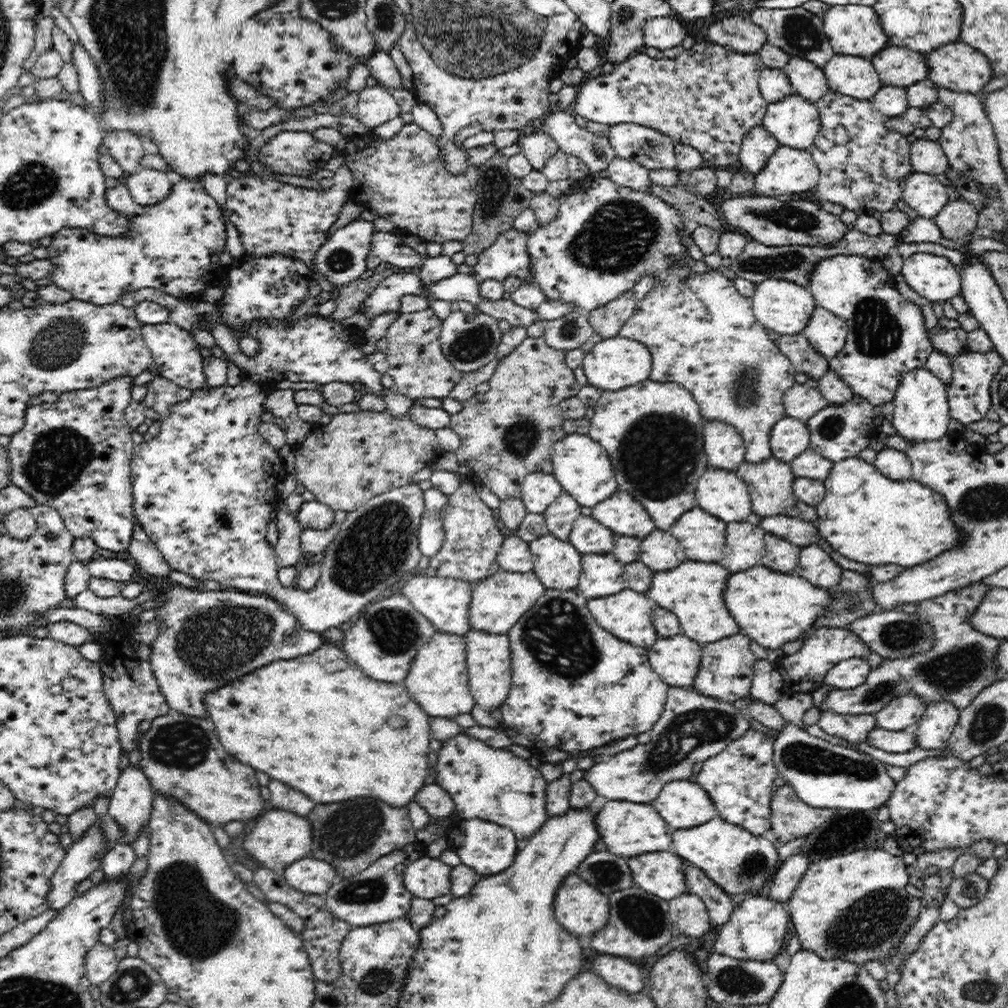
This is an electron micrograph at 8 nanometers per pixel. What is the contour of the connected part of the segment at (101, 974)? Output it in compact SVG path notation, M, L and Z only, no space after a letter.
M98 941L98 944L88 950L85 958L85 975L91 984L99 986L119 968L120 962L111 945L106 946Z

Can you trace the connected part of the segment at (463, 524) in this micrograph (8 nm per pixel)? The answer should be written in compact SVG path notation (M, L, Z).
M464 481L458 490L448 496L446 506L440 512L444 529L444 542L436 554L429 557L428 567L417 572L428 577L448 577L474 582L491 577L501 570L497 554L506 536L504 528L496 524L492 509L485 505L474 491L471 481Z

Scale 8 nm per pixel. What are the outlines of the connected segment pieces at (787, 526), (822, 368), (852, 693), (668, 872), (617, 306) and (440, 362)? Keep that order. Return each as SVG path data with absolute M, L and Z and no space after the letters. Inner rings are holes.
M788 515L761 517L759 525L766 533L785 538L796 546L818 544L818 540L820 540L812 521L804 522L804 519L800 519L800 517Z
M803 333L779 335L775 343L782 354L789 358L797 372L815 379L822 378L828 372L829 361L812 348Z
M980 581L918 602L920 619L932 627L932 648L908 657L882 658L882 663L871 670L862 686L849 690L836 689L822 702L820 711L832 711L836 715L875 715L891 700L904 695L916 695L926 706L944 701L952 703L959 711L968 708L984 688L1002 678L998 667L1002 640L976 630L970 619L992 587Z
M672 850L626 858L634 886L667 901L687 892L683 861Z
M633 291L622 293L608 306L590 312L588 321L594 332L600 334L602 338L614 338L619 335L626 321L634 315L636 304Z
M429 307L419 312L401 314L387 328L384 337L389 344L385 350L389 370L386 373L393 378L394 390L406 398L413 401L419 398L446 398L464 374L444 356L440 342L442 325L442 319Z

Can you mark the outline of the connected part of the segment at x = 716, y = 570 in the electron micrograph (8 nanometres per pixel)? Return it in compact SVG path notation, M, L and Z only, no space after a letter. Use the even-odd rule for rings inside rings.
M686 560L674 570L654 571L646 595L651 601L654 600L652 603L655 606L662 606L678 616L680 626L682 626L681 630L684 630L688 638L701 645L710 644L720 638L728 638L740 632L734 618L728 614L724 606L724 598L722 598L728 578L730 578L730 572L722 568L720 564Z

